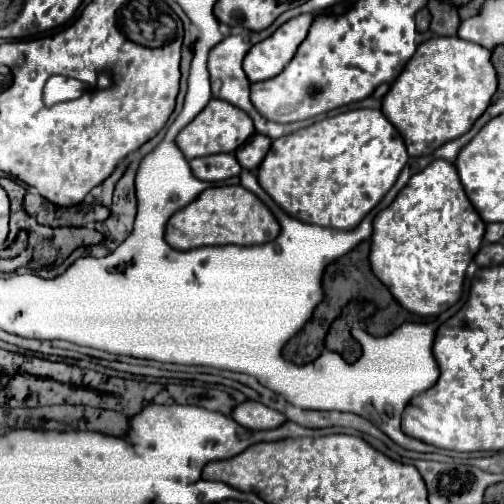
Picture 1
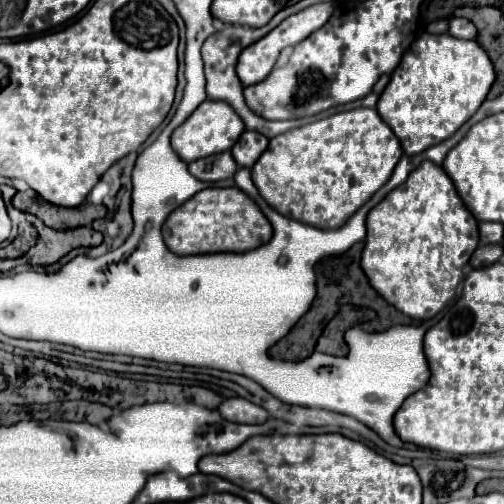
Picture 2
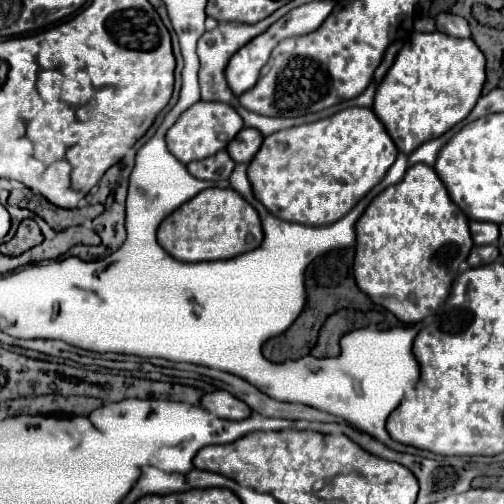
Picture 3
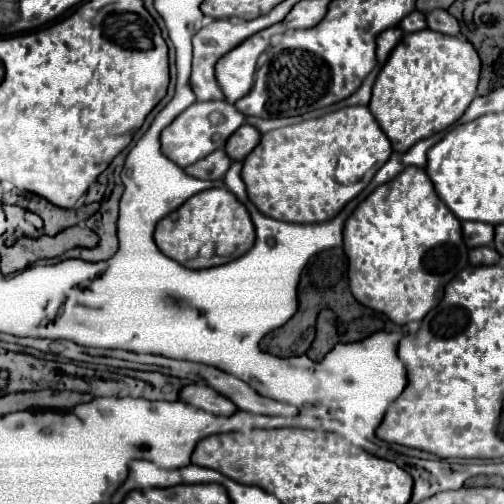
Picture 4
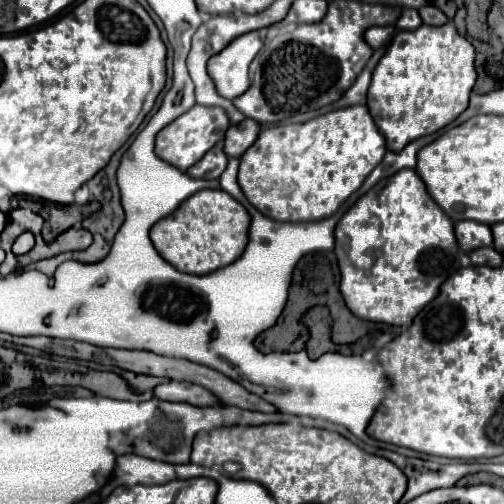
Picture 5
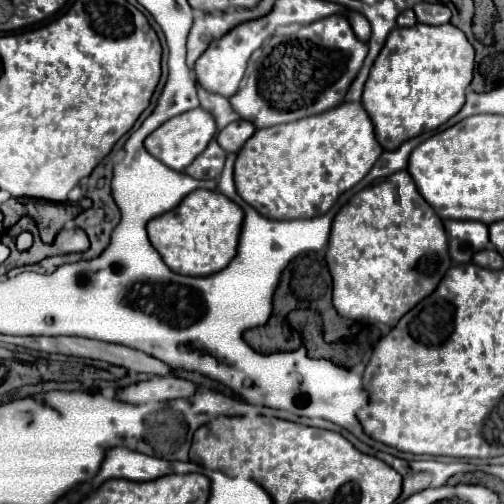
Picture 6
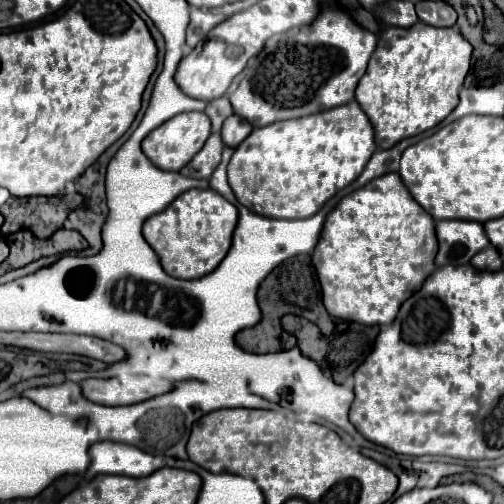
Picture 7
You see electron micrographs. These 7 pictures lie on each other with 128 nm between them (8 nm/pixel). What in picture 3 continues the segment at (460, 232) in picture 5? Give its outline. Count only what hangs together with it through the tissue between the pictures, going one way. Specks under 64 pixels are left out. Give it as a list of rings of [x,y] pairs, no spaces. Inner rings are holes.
[[[470,222],[470,232],[472,232],[472,240],[474,244],[496,244],[498,242],[498,226],[492,222]]]

